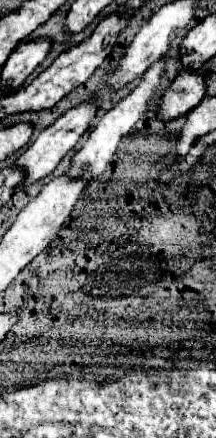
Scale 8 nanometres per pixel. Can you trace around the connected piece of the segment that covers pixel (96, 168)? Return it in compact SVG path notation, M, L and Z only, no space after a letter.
M167 56L159 58L149 70L145 70L145 74L141 76L141 82L135 86L135 90L131 90L121 102L117 102L117 104L97 122L97 126L91 130L91 134L89 134L85 146L73 156L73 168L69 170L71 176L79 176L83 164L91 164L91 180L93 180L93 178L99 178L99 176L105 172L105 168L109 166L109 162L111 162L111 158L113 158L113 154L115 154L115 150L117 150L119 140L121 140L125 134L133 132L135 124L145 116L145 112L147 112L147 108L149 108L149 104L151 104L151 100L153 100L153 96L155 96L155 90L157 90L157 88L161 86L161 82L165 80L165 66L167 66Z

